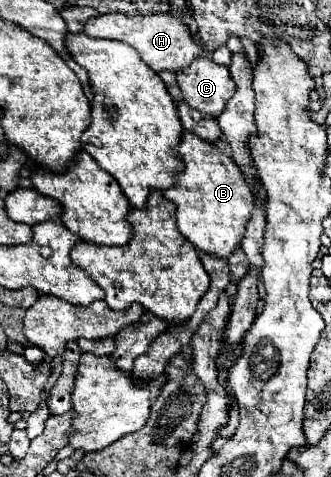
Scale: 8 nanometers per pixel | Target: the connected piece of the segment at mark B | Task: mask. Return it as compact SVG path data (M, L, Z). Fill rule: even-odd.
M182 131L178 153L184 161L184 171L176 173L174 187L162 191L166 199L176 203L176 227L198 251L230 257L244 237L254 207L252 191L234 159L224 155L216 145L202 141L202 137Z

